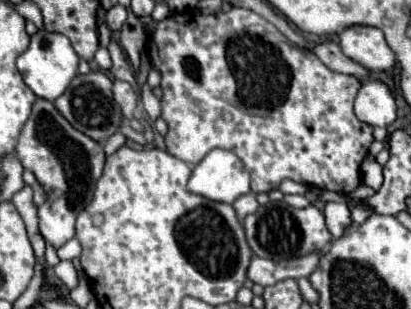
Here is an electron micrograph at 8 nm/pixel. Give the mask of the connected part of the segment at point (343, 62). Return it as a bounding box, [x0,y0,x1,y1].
[313,41,369,81]

